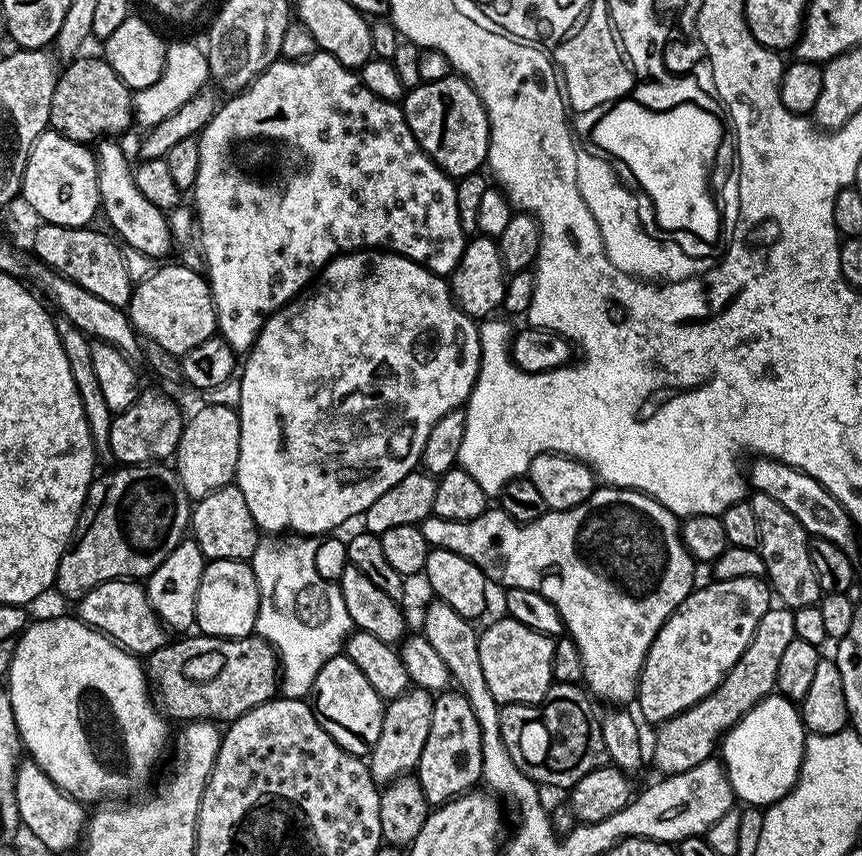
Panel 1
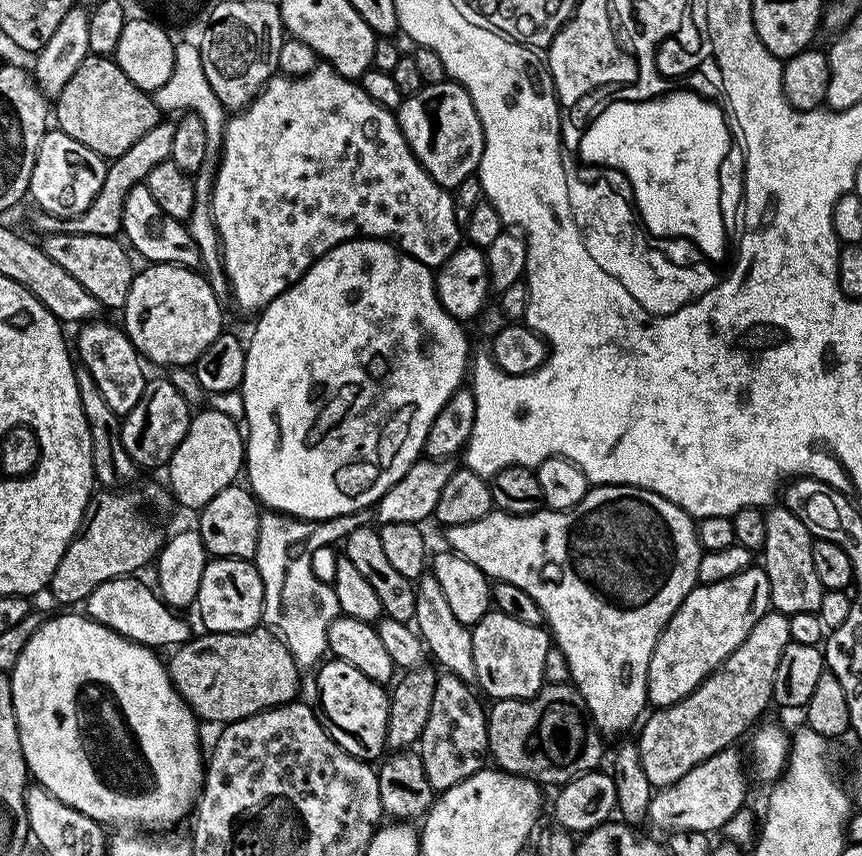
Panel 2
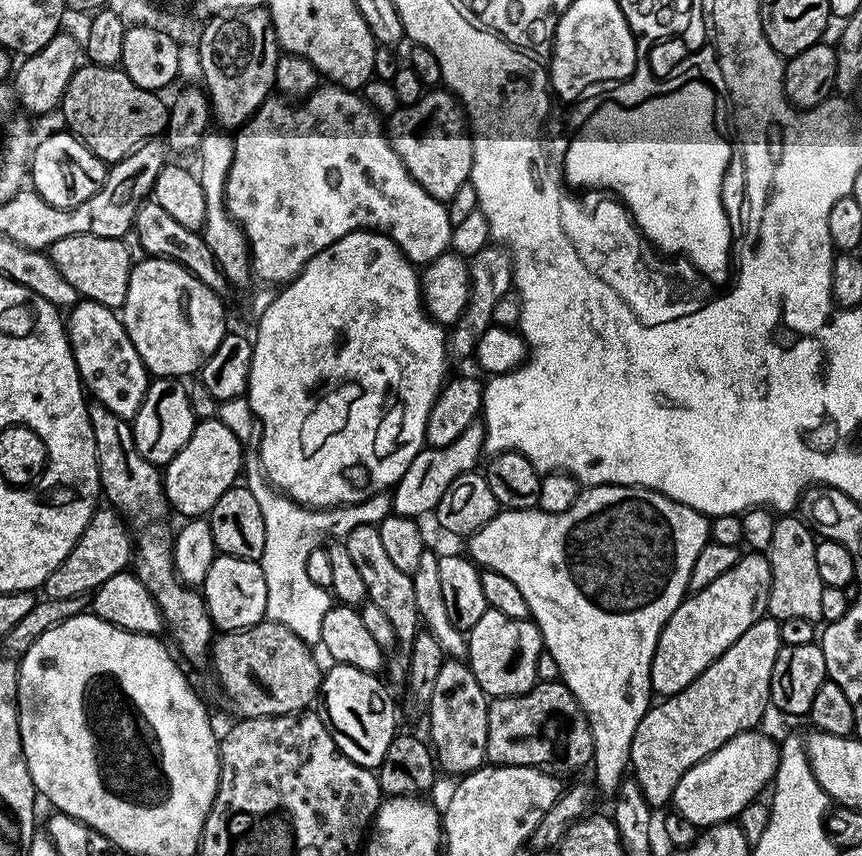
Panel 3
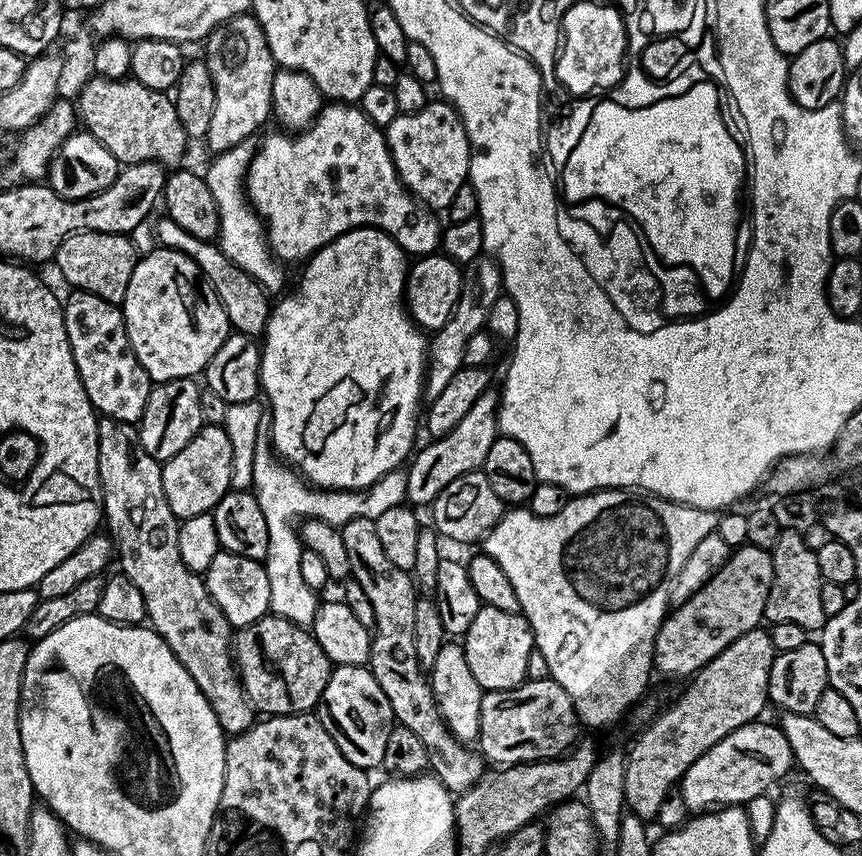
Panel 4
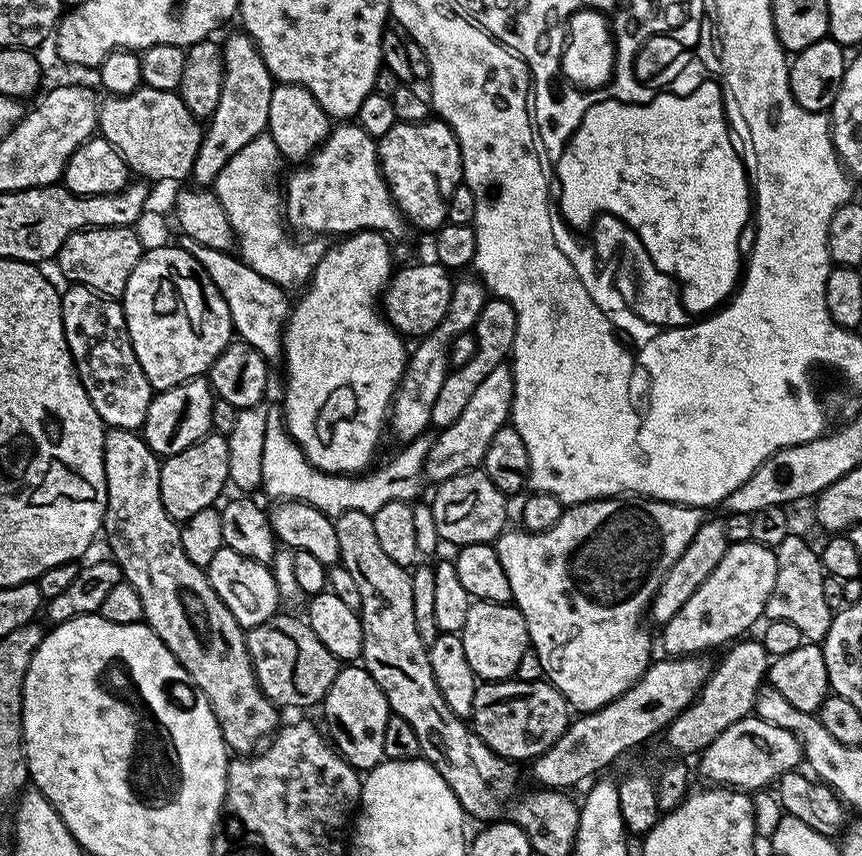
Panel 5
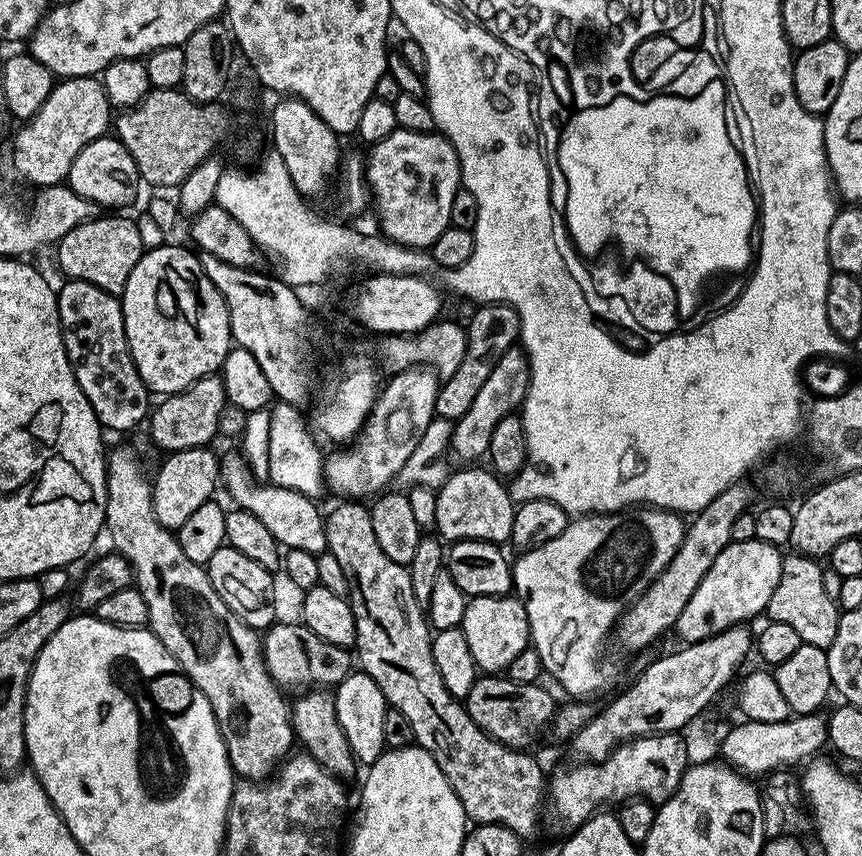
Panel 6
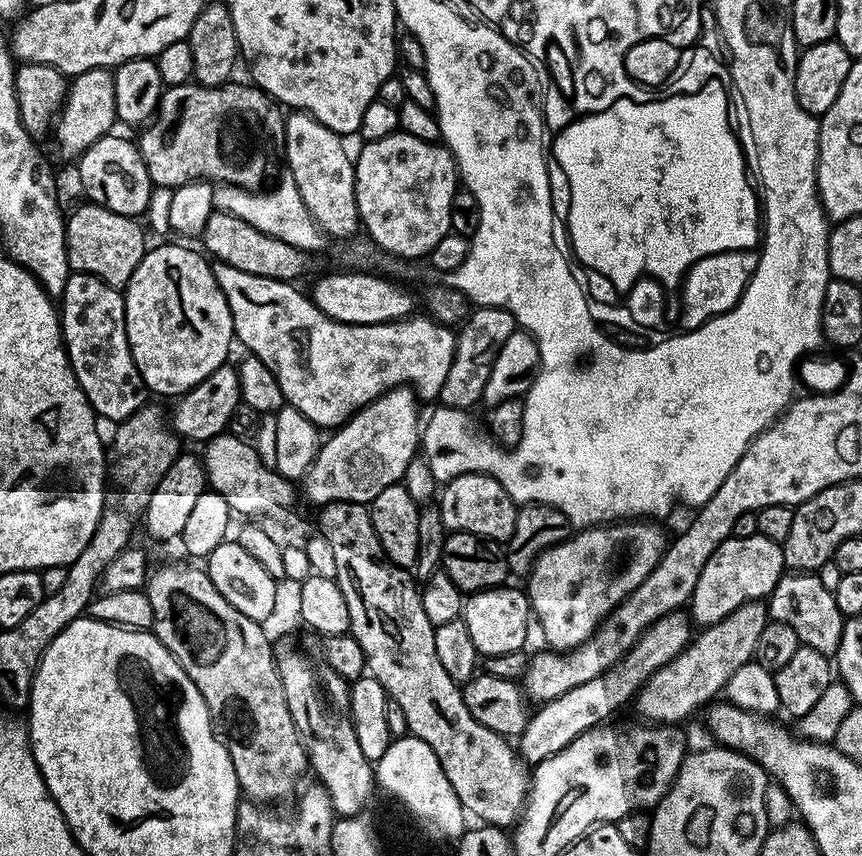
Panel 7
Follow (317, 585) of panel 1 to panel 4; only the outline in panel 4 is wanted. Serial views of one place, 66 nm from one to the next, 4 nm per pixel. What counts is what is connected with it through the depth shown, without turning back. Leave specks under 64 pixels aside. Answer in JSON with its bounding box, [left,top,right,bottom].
[250,418,408,626]

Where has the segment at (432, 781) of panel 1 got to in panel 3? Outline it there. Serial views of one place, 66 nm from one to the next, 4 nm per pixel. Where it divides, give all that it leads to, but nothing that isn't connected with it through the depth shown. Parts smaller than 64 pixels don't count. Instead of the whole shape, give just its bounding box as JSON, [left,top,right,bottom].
[426,658,490,774]

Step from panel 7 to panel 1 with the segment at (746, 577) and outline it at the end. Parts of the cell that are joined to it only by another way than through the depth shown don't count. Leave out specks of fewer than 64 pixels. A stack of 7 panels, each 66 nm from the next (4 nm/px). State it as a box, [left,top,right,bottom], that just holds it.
[635,578,770,726]

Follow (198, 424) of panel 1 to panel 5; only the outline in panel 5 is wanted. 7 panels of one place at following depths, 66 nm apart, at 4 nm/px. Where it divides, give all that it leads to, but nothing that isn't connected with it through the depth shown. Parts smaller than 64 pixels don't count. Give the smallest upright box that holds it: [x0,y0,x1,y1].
[160,434,228,522]

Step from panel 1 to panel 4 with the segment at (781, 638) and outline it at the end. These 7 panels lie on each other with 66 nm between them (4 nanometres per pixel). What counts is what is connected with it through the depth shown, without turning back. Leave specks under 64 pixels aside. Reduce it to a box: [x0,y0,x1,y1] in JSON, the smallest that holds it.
[624,626,776,822]

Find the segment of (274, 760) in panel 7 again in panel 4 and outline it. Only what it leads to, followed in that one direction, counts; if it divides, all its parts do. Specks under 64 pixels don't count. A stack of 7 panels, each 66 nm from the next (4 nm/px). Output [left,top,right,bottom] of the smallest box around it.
[98,418,258,734]

